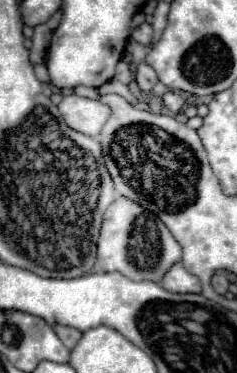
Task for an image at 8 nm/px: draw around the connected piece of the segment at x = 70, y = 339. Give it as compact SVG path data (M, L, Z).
M55 323L53 329L55 329L57 337L65 343L67 349L73 349L73 343L77 343L77 339L81 339L81 331L77 331L77 329L73 329L73 327L65 327L65 325Z

